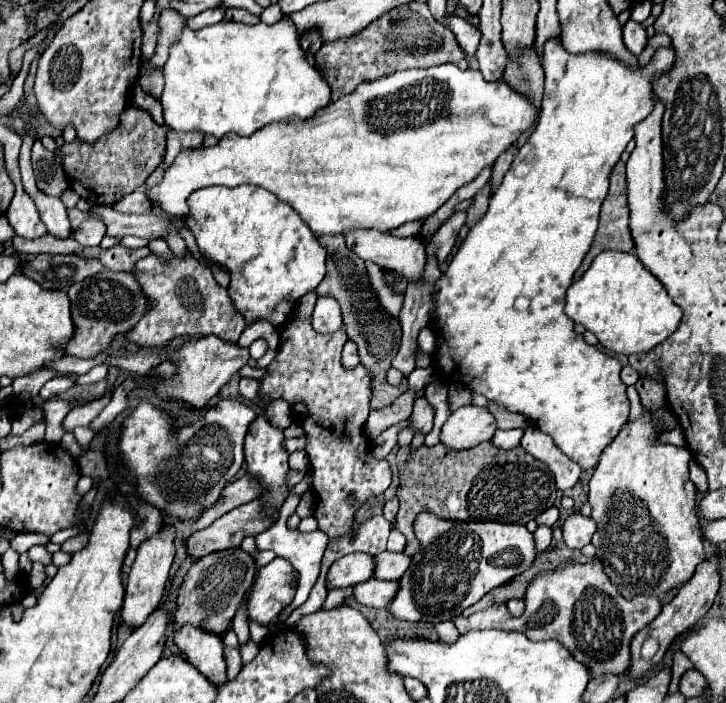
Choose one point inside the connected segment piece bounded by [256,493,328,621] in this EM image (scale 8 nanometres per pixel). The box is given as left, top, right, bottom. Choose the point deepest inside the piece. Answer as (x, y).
(304, 550)

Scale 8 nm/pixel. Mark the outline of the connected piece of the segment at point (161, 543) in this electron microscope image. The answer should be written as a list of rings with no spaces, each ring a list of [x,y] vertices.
[[[164,525],[162,531],[148,537],[146,541],[142,541],[138,547],[136,561],[134,561],[130,575],[128,575],[124,605],[122,605],[122,613],[120,613],[122,621],[128,623],[130,627],[140,627],[148,619],[148,615],[158,607],[158,603],[164,595],[164,585],[168,581],[168,569],[174,559],[174,537],[176,537],[174,527]]]

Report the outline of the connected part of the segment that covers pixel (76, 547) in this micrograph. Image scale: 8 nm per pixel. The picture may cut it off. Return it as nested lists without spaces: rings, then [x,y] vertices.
[[[81,533],[80,535],[65,541],[61,545],[61,550],[68,553],[79,551],[86,546],[88,537],[89,536],[87,533]]]

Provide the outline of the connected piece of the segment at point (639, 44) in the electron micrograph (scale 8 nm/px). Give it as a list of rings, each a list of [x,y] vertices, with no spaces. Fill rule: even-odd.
[[[628,21],[626,25],[624,25],[624,45],[626,45],[626,49],[632,53],[632,55],[640,55],[642,51],[644,51],[644,47],[646,47],[646,43],[648,43],[648,37],[646,37],[646,31],[644,31],[644,27],[640,25],[640,23],[636,23],[636,21]]]

